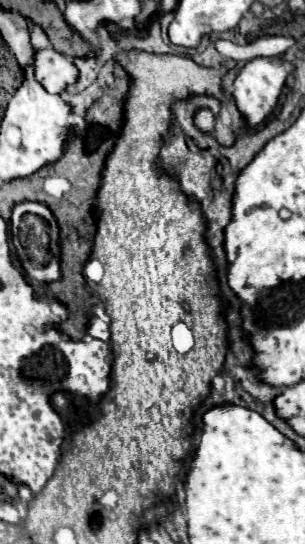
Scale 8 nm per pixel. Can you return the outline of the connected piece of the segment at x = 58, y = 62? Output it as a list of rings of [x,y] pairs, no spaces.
[[[54,49],[34,51],[32,63],[36,81],[50,93],[62,93],[78,77],[78,69],[74,67],[72,59]]]

